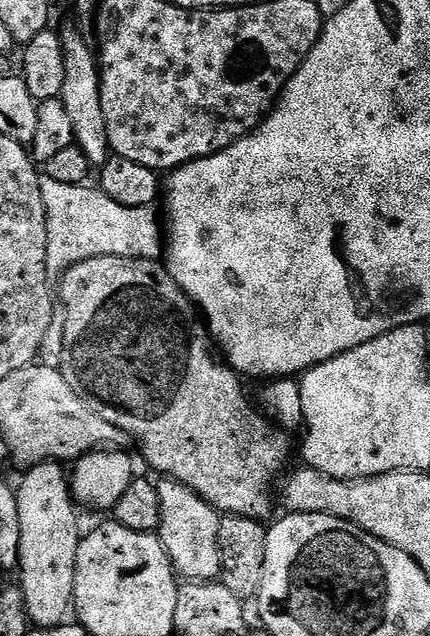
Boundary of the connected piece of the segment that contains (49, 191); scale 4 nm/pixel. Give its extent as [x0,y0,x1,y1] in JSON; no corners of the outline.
[40,176,166,275]

